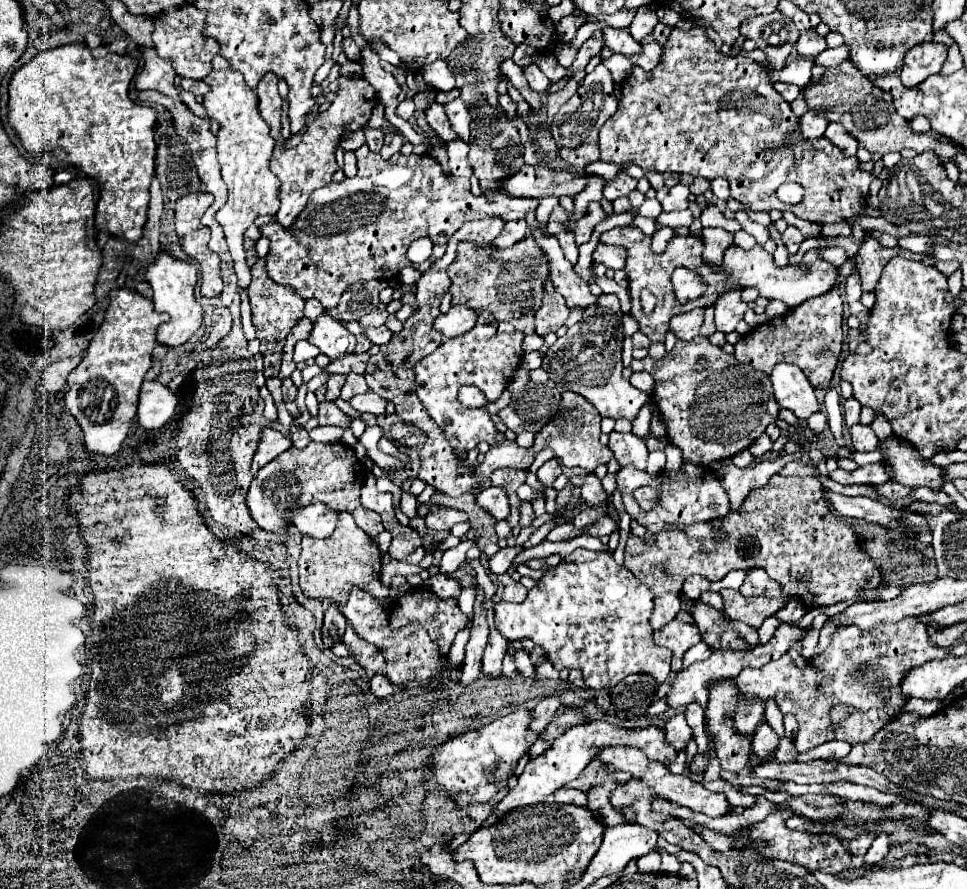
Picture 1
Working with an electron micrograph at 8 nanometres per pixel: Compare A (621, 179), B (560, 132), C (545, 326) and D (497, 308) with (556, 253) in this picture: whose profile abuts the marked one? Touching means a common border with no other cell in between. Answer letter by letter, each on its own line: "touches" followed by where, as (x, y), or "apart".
A: apart
B: apart
C: touches (564, 299)
D: touches (543, 253)

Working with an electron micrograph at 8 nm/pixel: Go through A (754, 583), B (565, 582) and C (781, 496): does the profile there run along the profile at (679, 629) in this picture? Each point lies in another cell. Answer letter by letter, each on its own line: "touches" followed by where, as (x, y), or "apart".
A: apart
B: touches (663, 646)
C: touches (664, 625)

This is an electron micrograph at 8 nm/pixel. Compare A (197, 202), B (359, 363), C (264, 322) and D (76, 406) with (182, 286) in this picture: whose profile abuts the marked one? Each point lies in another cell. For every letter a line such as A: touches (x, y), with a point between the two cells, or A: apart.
A: touches (195, 263)
B: apart
C: apart
D: touches (161, 324)

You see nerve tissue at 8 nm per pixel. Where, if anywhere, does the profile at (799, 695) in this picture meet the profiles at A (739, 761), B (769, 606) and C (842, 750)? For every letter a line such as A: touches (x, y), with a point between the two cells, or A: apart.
A: touches (737, 686)
B: apart
C: touches (827, 742)

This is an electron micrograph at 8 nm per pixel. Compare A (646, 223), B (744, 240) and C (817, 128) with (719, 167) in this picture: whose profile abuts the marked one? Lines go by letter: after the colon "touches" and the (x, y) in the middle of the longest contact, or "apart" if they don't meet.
A: apart
B: apart
C: touches (811, 138)

